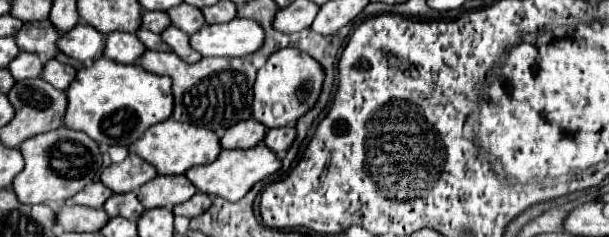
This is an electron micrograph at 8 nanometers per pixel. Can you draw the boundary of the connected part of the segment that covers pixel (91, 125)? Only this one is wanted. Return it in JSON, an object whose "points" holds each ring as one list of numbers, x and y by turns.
{"points":[[99,58,91,66,81,68,65,94,69,104,63,124,71,130,85,132,95,142,117,146,129,146,149,126,169,118,173,110,171,80,167,76,157,76,137,64,117,64,107,58]]}

